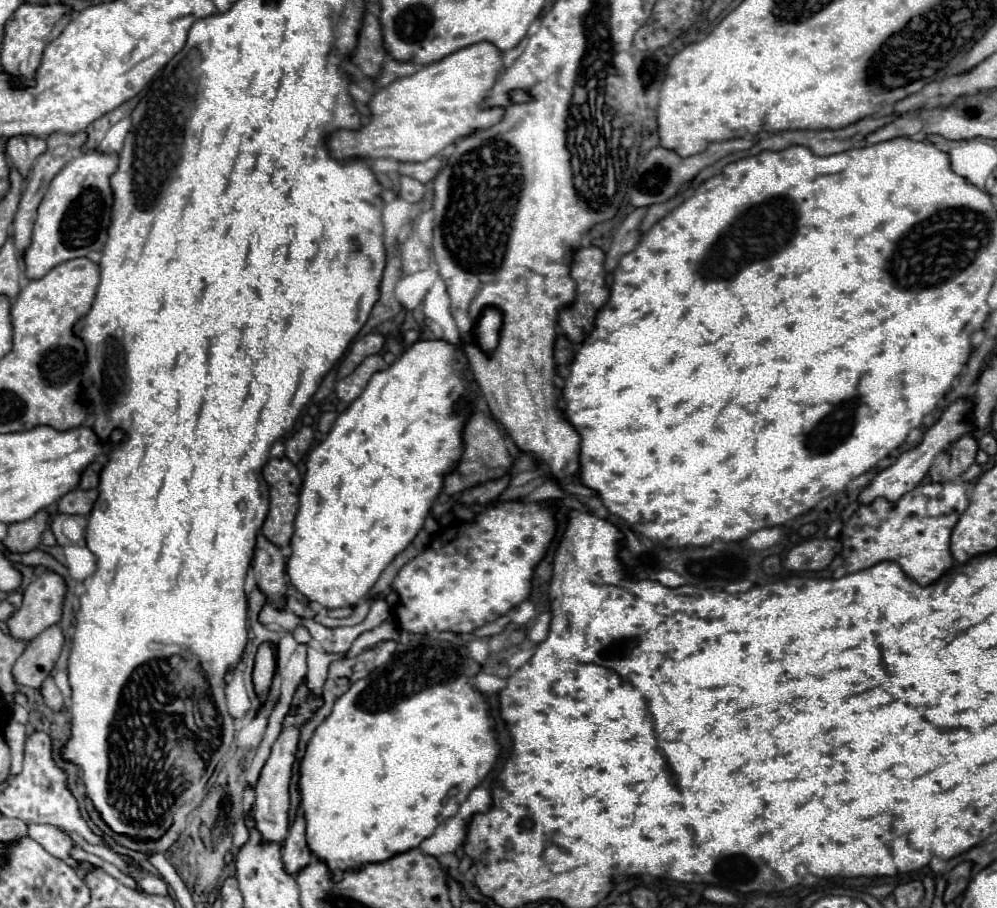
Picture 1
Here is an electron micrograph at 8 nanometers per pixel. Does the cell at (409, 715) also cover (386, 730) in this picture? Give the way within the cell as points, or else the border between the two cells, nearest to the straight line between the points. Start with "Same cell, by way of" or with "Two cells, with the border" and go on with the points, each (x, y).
Same cell, by way of (399, 721)

